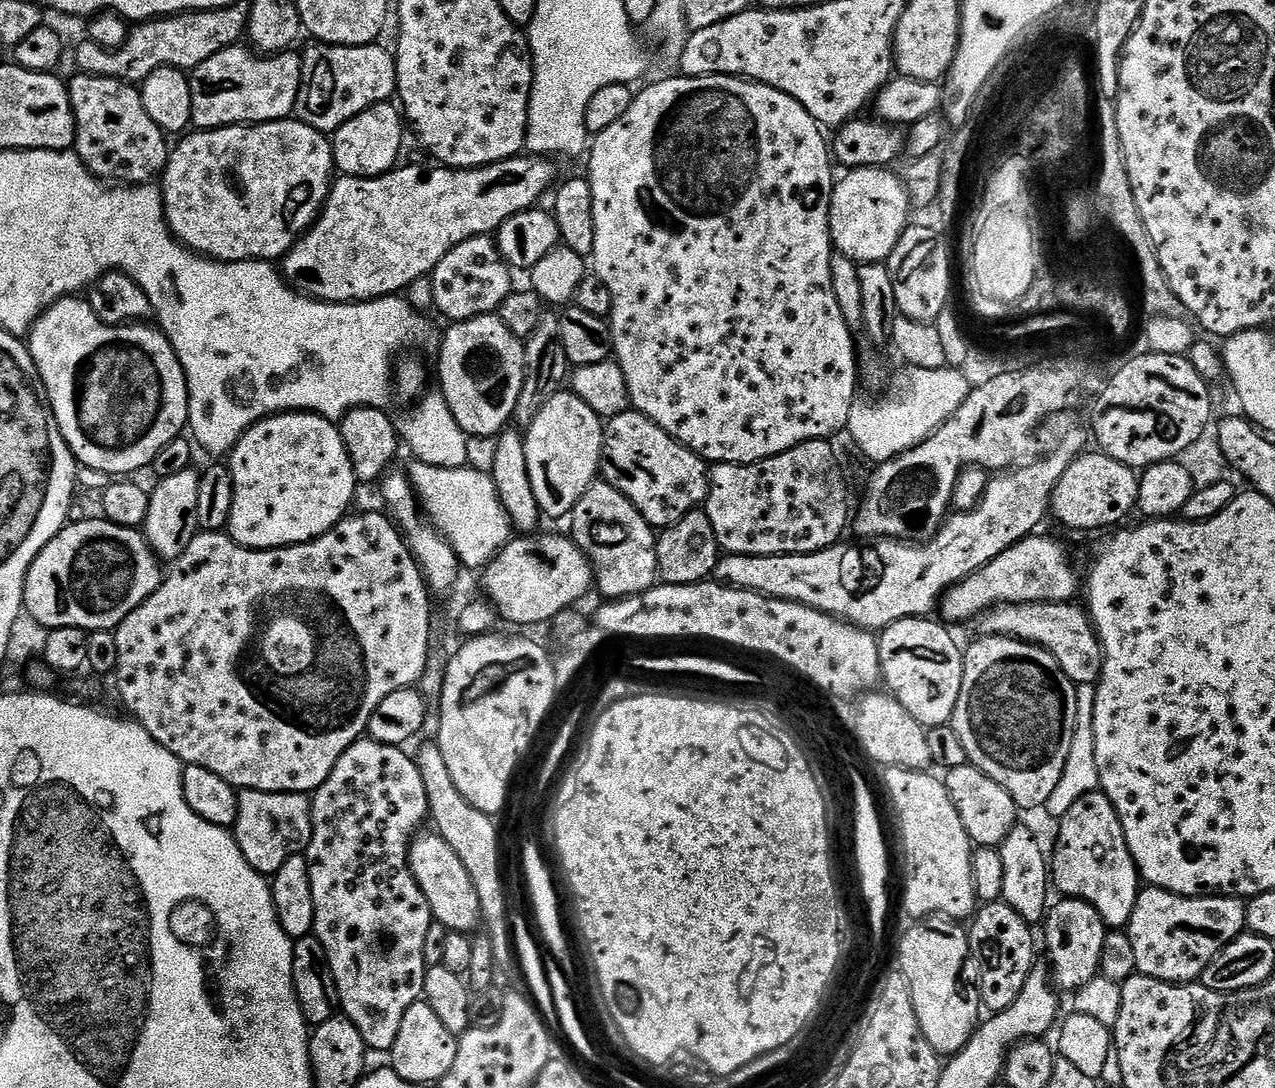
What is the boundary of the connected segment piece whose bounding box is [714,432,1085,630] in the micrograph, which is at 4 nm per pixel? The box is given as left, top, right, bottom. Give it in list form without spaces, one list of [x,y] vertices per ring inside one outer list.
[[[1068,432],[1064,441],[1049,456],[1041,455],[1031,462],[1025,462],[1011,470],[1001,471],[989,479],[986,494],[978,506],[969,512],[956,512],[949,515],[936,531],[936,535],[923,542],[907,540],[877,539],[864,542],[859,548],[856,544],[841,542],[824,548],[821,552],[805,552],[795,556],[733,556],[721,555],[716,563],[715,579],[725,586],[747,588],[750,592],[760,592],[764,596],[773,596],[779,600],[793,600],[820,612],[828,612],[840,620],[847,620],[860,628],[883,630],[894,622],[908,616],[927,617],[928,612],[939,605],[943,595],[956,584],[961,584],[970,574],[979,568],[985,568],[991,560],[998,558],[1008,548],[1020,540],[1033,535],[1036,528],[1050,512],[1052,495],[1073,460],[1081,455],[1085,447],[1084,436],[1080,432]]]

